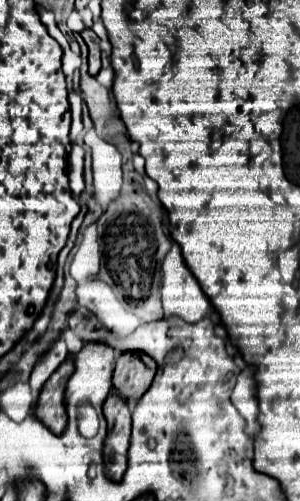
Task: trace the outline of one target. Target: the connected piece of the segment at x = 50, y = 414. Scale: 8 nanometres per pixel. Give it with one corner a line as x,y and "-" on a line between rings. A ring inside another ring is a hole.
67,358
63,366
55,370
55,374
45,382
39,400
35,404
35,418
43,422
53,434
59,436
59,432
65,430
67,424
67,412
63,404
63,392
69,376
73,374
73,360

